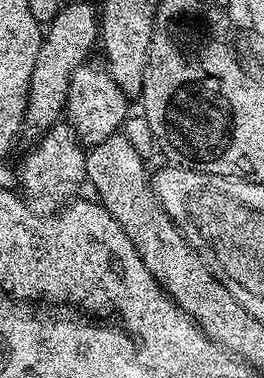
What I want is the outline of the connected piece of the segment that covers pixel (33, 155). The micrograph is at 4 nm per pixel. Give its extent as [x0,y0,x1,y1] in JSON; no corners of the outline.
[20,121,86,213]

